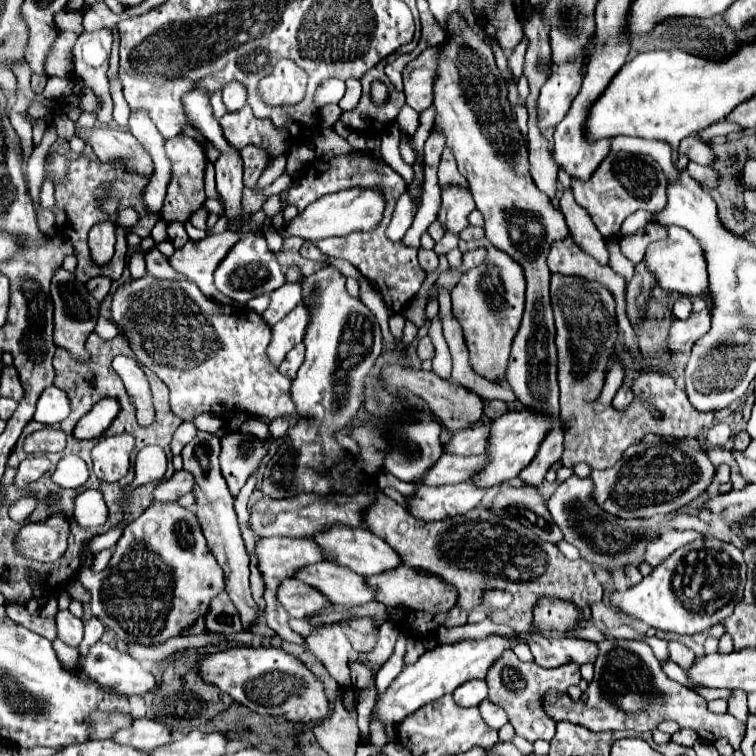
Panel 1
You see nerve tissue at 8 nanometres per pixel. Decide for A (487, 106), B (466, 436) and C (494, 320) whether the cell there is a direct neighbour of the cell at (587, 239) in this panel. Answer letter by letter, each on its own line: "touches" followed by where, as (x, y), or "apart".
A: touches (564, 220)
B: apart
C: apart

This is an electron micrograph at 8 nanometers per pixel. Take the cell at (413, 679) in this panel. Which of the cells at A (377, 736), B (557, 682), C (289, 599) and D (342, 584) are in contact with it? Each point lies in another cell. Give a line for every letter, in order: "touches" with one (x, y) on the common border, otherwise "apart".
A: touches (384, 725)
B: touches (496, 661)
C: apart
D: apart

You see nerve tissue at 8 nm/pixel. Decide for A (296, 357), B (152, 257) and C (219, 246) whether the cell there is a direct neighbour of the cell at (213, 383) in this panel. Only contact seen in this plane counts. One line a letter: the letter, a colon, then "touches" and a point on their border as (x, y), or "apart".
A: touches (283, 374)
B: touches (163, 279)
C: touches (204, 294)

